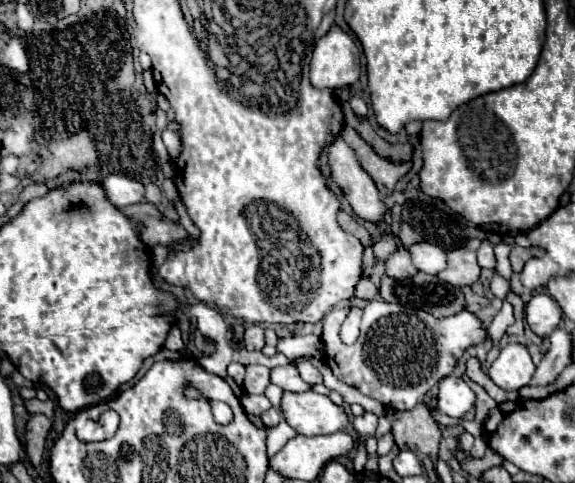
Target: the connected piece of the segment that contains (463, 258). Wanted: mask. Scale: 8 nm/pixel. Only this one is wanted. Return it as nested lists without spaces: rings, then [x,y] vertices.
[[[470,239],[466,245],[448,251],[448,267],[438,273],[442,281],[450,285],[472,285],[480,277],[480,265],[476,261],[476,249],[480,247],[478,239]]]

